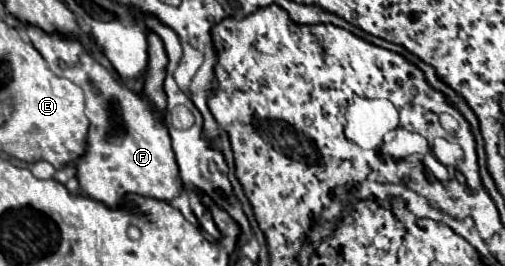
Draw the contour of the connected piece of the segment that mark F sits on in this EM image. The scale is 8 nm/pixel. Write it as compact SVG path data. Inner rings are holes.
M25 25L27 35L33 43L33 47L45 57L45 61L49 63L49 67L59 75L65 77L69 81L73 81L75 85L79 85L85 91L85 115L89 119L89 133L87 133L87 143L85 143L85 153L75 161L77 167L77 181L81 185L81 191L87 197L93 197L109 207L115 207L121 203L123 195L127 193L135 193L141 197L153 197L153 199L173 199L179 195L181 191L181 181L177 177L177 163L173 161L173 149L171 149L171 139L163 121L165 115L165 93L163 93L163 79L165 79L165 65L167 65L167 55L163 49L163 41L159 39L159 35L155 33L147 33L147 53L149 53L149 61L147 67L143 71L143 91L137 93L129 87L129 83L123 83L123 79L113 77L101 63L97 63L87 51L85 47L69 35L63 33L45 33L41 27L37 25ZM57 59L63 59L69 69L61 69L57 65Z

